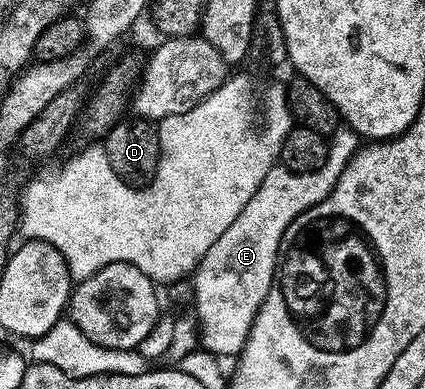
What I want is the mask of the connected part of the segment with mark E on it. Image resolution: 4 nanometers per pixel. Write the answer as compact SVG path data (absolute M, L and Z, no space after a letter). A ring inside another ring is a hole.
M343 123L336 129L335 135L329 138L327 162L323 167L311 173L295 173L285 166L275 166L261 184L255 198L251 199L251 203L245 207L233 226L211 247L193 277L193 303L199 317L200 344L204 350L223 359L240 356L245 349L246 339L249 338L254 321L267 295L273 289L283 235L299 214L317 206L333 193L339 179L342 178L343 171L350 165L351 159L360 148L361 138L358 133L350 125Z

